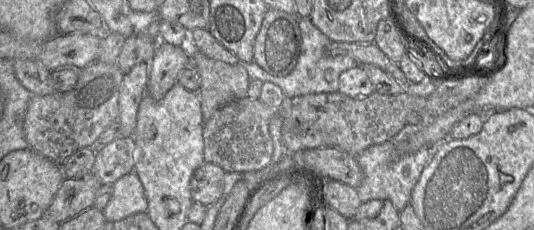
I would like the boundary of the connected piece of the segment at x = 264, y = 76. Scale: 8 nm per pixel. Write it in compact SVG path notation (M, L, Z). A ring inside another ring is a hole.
M310 17L299 18L299 29L302 39L301 51L297 64L291 73L282 77L275 76L262 69L254 61L242 63L248 72L249 78L251 80L271 82L279 86L287 99L308 94L337 92L339 76L344 71L357 66L355 59L347 55L326 57L325 48L330 44L331 40L312 23Z

